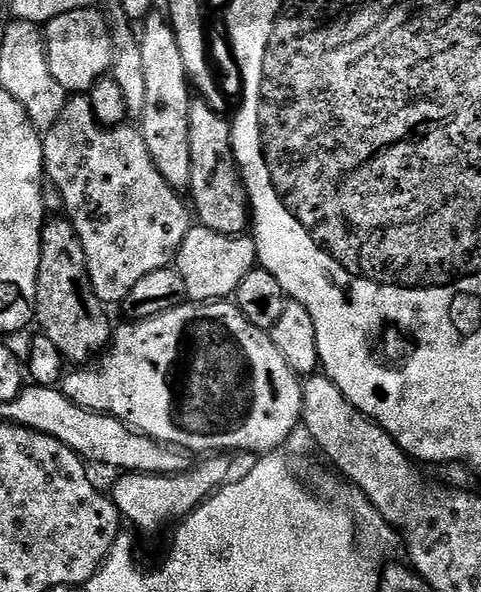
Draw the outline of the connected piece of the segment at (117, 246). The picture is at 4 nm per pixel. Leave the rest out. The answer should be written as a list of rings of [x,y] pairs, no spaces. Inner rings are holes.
[[[73,96],[66,101],[65,111],[59,120],[55,120],[53,127],[43,134],[48,181],[53,181],[54,188],[61,193],[61,202],[65,205],[64,217],[75,228],[83,244],[83,256],[87,256],[87,272],[95,288],[95,296],[106,304],[124,303],[127,292],[131,292],[143,276],[170,265],[191,228],[191,210],[186,199],[184,202],[178,190],[167,184],[163,172],[159,172],[155,160],[151,160],[151,152],[147,152],[140,129],[132,125],[99,126],[91,112],[88,97]]]

